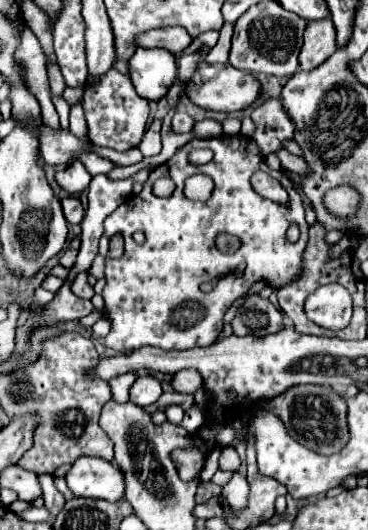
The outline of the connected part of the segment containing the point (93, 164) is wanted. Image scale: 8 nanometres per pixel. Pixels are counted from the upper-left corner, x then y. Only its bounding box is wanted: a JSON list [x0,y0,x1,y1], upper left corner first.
[75,151,117,175]

